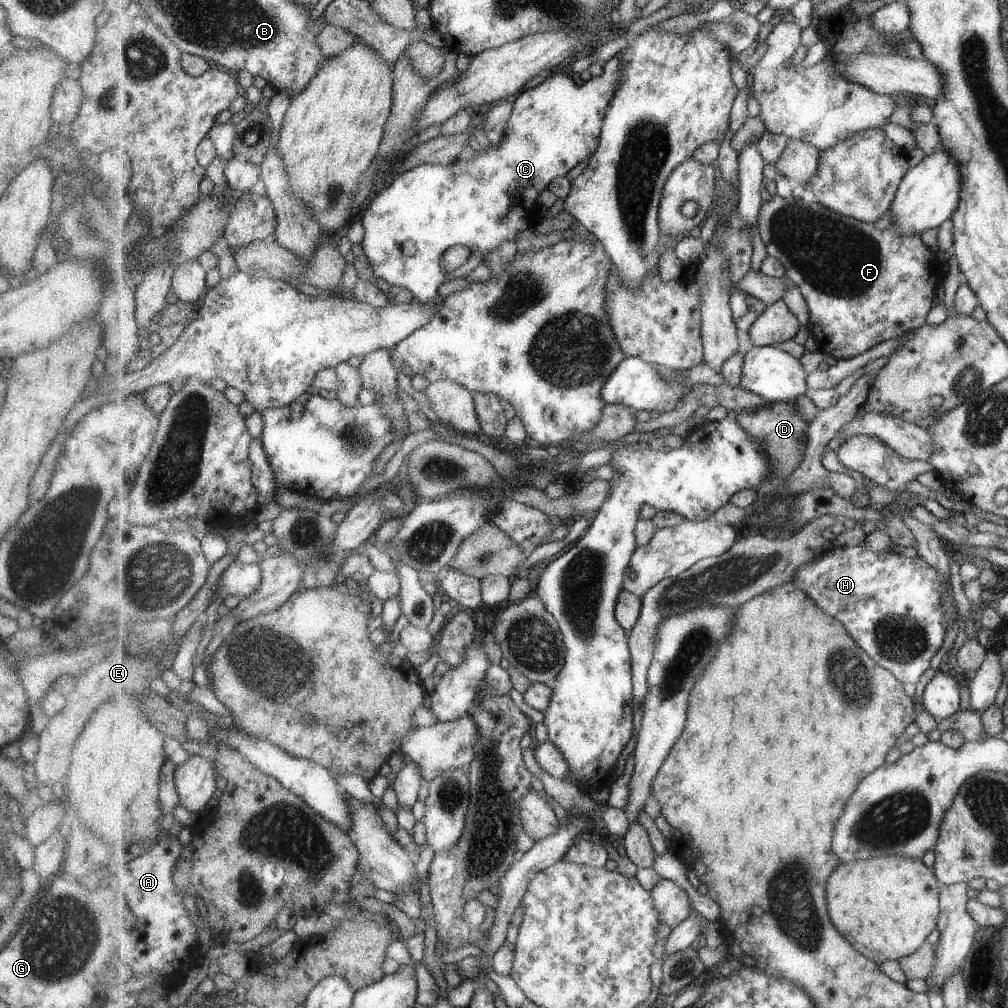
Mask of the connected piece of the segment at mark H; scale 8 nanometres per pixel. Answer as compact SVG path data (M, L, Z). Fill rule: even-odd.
M861 543L854 547L838 547L827 553L823 553L816 561L810 562L807 566L800 568L793 582L795 582L798 587L801 587L801 590L804 590L828 615L839 620L849 631L849 634L852 634L852 637L856 639L857 644L859 644L878 665L885 667L896 675L896 677L900 679L900 682L910 682L913 684L920 682L921 680L919 678L927 672L927 668L929 668L929 664L931 664L931 658L933 658L935 653L939 652L939 650L943 648L943 644L945 644L945 636L947 636L948 628L946 614L942 607L940 591L942 587L942 574L928 562L925 562L925 559L921 558L919 554L909 558L901 554L893 554L892 549L883 553L873 552L873 550L863 548Z

